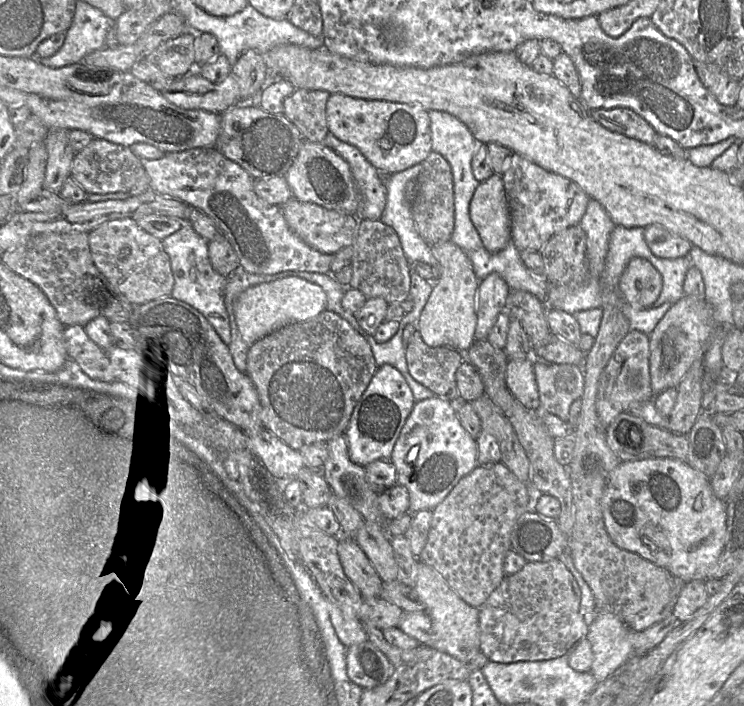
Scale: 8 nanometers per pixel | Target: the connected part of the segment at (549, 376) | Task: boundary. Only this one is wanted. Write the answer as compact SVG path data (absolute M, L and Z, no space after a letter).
M534 359L533 366L542 409L568 421L571 404L583 395L582 365L553 364Z

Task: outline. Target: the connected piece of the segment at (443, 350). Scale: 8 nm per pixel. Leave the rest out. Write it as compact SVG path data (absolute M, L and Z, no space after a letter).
M415 329L406 345L406 362L411 376L435 396L459 403L456 371L464 353L446 346L428 346Z

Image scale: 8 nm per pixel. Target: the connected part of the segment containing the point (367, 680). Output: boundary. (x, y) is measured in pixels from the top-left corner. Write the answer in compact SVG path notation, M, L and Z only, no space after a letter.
M369 640L346 647L347 675L362 689L385 683L393 672L386 655Z

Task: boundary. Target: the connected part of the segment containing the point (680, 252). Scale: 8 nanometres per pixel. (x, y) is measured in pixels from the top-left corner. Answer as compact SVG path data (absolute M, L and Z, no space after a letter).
M652 224L645 228L644 239L651 252L659 258L676 259L688 256L691 243L661 225Z

